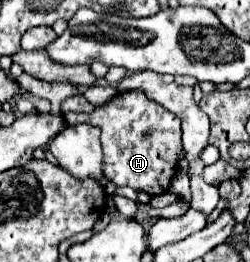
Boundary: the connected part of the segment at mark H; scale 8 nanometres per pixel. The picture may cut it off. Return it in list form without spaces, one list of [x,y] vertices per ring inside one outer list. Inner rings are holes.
[[[131,90],[121,96],[111,98],[107,104],[97,106],[89,114],[63,114],[67,124],[89,122],[103,130],[103,174],[117,186],[131,186],[133,190],[143,190],[151,196],[165,194],[177,174],[179,156],[183,152],[181,144],[181,122],[179,118],[151,102],[143,92]]]

